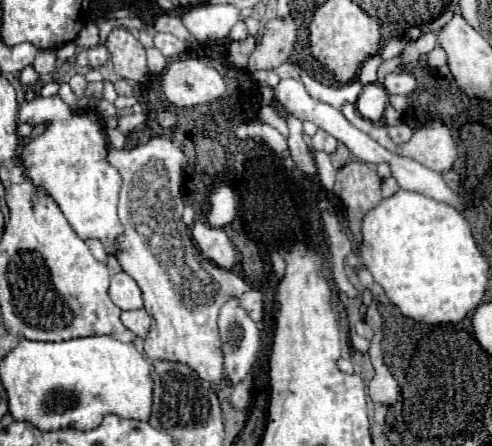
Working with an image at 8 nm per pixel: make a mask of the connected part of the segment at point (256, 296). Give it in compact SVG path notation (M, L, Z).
M248 290L238 298L238 304L248 312L248 316L254 322L262 320L262 314L264 314L264 296L262 296L262 292Z

